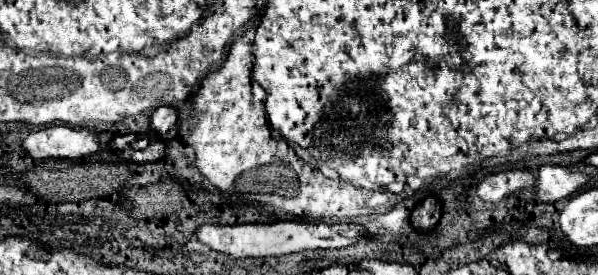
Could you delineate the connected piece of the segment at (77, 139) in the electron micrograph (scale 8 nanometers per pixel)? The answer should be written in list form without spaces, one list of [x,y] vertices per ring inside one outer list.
[[[49,126],[29,134],[23,148],[33,158],[83,158],[99,150],[99,136],[87,128]]]

